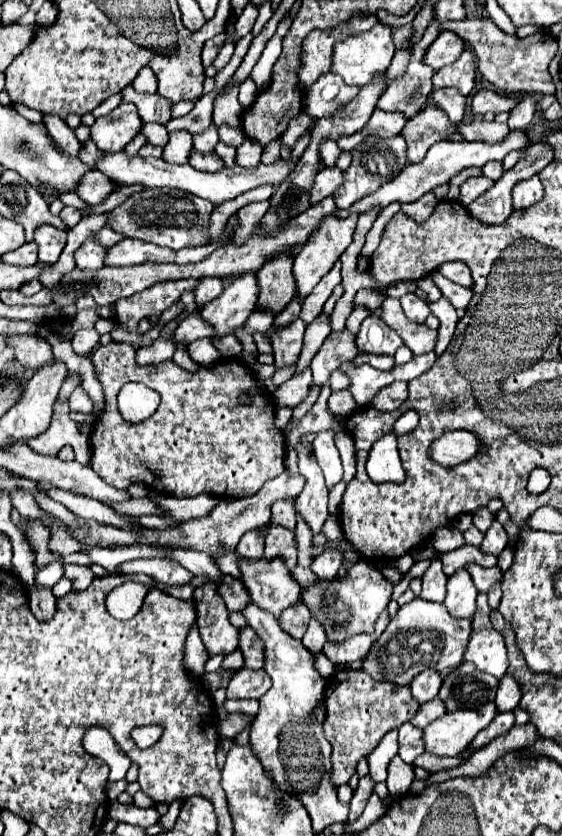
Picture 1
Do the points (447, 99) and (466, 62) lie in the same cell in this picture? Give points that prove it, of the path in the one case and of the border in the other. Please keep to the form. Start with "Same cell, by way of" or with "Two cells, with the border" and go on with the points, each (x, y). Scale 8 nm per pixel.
Two cells, with the border (434, 89), (456, 88), (457, 90), (459, 90), (459, 92), (461, 92), (461, 94), (464, 94), (467, 97)

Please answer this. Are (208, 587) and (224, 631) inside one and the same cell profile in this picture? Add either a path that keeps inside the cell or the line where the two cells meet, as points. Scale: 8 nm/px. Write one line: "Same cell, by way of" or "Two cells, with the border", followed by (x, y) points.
Same cell, by way of (213, 601)

